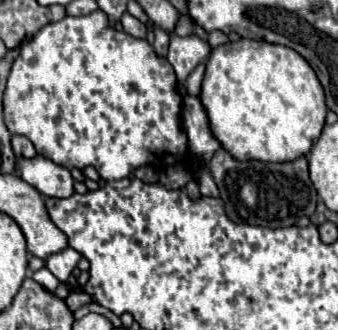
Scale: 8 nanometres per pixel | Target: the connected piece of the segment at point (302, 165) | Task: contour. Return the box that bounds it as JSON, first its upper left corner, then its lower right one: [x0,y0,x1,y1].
[209,146,317,228]

